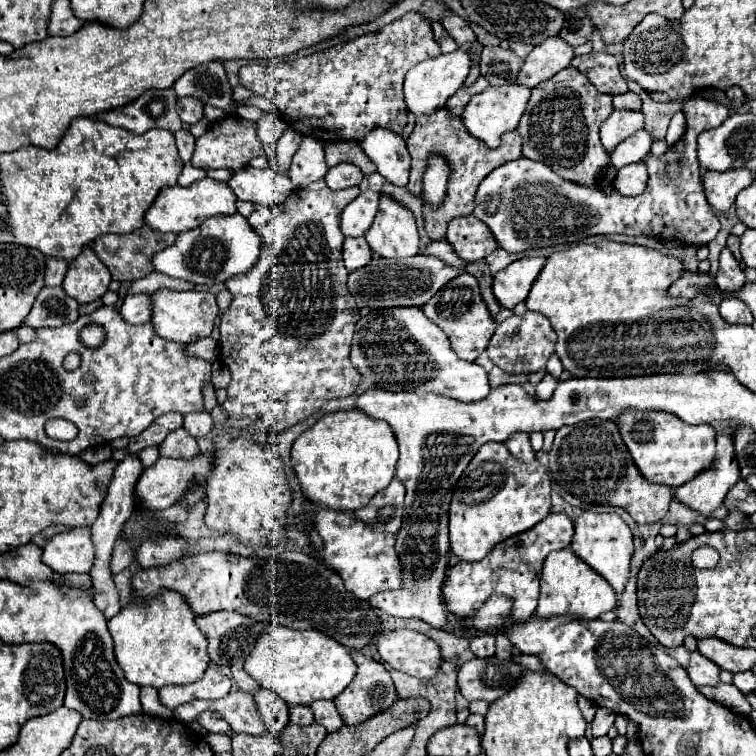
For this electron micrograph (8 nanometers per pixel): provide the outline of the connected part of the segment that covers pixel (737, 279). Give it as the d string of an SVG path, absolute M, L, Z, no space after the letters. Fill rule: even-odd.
M724 249L720 255L720 271L716 275L718 289L720 291L738 291L744 287L744 281L746 281L744 271L740 269L740 265L732 257L732 253L728 249Z

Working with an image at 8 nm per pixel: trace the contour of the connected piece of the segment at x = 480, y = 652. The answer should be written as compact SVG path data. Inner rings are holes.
M482 635L482 637L474 637L470 641L470 651L480 657L480 659L486 659L486 657L492 657L494 655L494 635Z

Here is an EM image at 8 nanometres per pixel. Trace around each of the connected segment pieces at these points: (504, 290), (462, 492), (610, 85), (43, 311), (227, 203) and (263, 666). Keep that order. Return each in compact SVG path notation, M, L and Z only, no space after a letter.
M522 257L510 263L506 269L498 271L492 283L498 303L506 309L514 309L520 301L524 301L544 263L544 257Z
M488 443L482 445L470 465L464 469L460 481L456 483L452 503L450 503L450 549L454 555L462 557L462 561L482 561L498 543L518 533L532 529L546 515L550 515L550 477L548 467L540 461L522 463L514 459L504 443Z
M592 51L582 57L572 59L572 67L588 77L588 81L600 91L608 95L618 95L628 91L628 83L620 73L618 59L606 51Z
M42 287L32 311L22 321L22 325L40 327L62 327L78 319L78 303L72 301L60 287Z
M200 179L188 187L164 187L152 207L146 213L146 225L162 231L162 233L182 233L188 229L196 229L204 219L214 215L234 215L238 197L228 189L226 183L214 179Z
M270 625L256 641L244 663L244 671L262 687L278 693L288 705L310 705L316 699L334 699L356 675L356 663L348 647L320 631L294 631Z

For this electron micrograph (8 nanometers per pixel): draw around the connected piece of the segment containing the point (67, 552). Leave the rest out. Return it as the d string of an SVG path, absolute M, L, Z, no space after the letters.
M78 527L52 537L44 547L42 561L60 575L90 573L94 565L94 545L88 527Z

